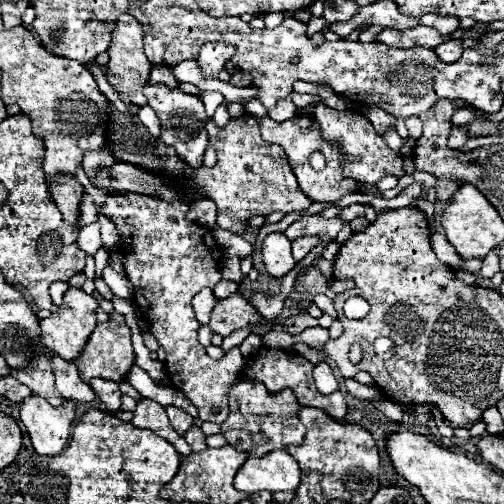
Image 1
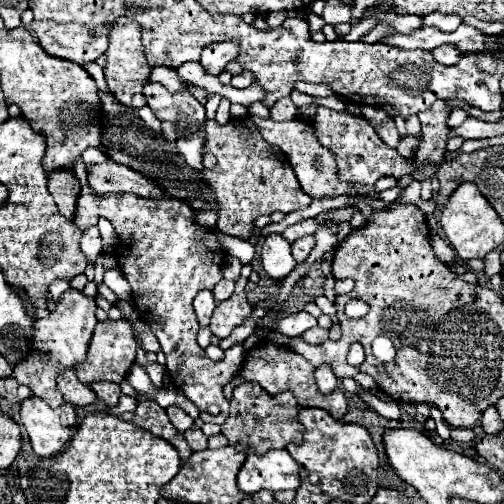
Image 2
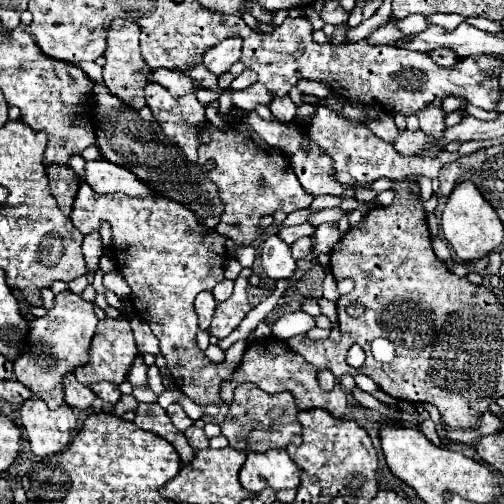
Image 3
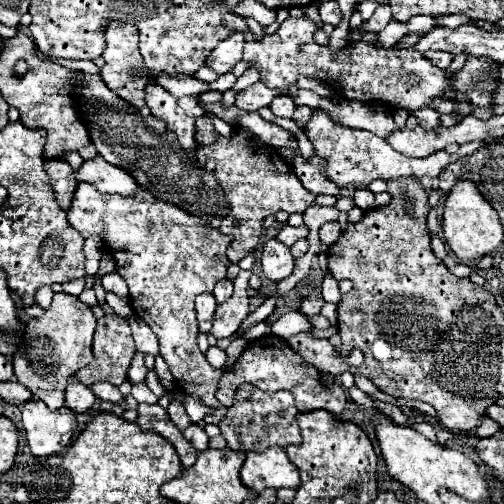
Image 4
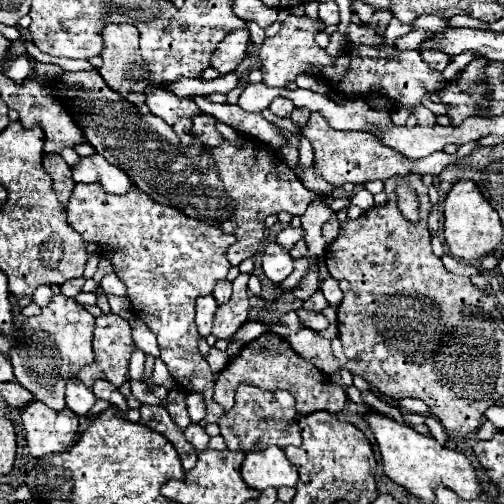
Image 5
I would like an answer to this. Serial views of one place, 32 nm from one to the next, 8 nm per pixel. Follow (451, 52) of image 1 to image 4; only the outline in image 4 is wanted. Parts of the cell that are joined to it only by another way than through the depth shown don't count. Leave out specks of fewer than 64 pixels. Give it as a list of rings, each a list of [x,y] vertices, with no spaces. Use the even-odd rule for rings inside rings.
[[[424,52],[422,54],[426,60],[430,60],[436,68],[440,68],[440,70],[446,70],[448,66],[450,66],[450,62],[452,62],[452,54],[446,54],[446,52]]]

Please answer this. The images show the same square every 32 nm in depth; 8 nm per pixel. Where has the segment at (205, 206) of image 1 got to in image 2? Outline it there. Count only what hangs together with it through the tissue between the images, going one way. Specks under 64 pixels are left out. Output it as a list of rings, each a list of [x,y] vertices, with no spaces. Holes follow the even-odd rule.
[[[206,210],[206,212],[196,212],[196,222],[200,222],[206,228],[214,228],[218,222],[218,212]]]

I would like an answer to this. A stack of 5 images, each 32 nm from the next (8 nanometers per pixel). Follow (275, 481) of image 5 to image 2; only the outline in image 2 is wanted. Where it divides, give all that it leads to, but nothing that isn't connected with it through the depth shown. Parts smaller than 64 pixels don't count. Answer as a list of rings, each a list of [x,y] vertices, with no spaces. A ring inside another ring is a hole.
[[[272,450],[264,456],[248,454],[238,472],[238,486],[248,494],[258,490],[292,490],[300,486],[300,468],[286,450]]]

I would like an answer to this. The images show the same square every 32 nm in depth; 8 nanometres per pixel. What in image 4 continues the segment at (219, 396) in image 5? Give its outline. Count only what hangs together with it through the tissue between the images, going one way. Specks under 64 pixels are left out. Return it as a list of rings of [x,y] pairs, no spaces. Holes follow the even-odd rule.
[[[268,334],[268,336],[262,336],[258,340],[248,342],[248,346],[240,354],[240,358],[232,366],[232,370],[224,372],[224,376],[220,378],[220,384],[216,390],[218,402],[222,406],[230,408],[234,402],[236,388],[244,382],[250,382],[250,384],[258,386],[260,390],[268,390],[268,392],[278,392],[278,390],[292,392],[296,398],[298,412],[312,412],[312,410],[324,408],[324,410],[332,412],[334,416],[338,416],[346,406],[346,392],[342,390],[342,386],[340,384],[324,386],[320,380],[320,372],[312,364],[308,364],[300,354],[296,354],[286,344],[286,340],[282,340],[274,334]]]

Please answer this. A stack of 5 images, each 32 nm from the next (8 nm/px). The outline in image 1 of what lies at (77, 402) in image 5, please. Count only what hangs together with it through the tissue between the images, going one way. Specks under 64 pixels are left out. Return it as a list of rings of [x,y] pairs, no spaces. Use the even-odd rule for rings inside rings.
[[[54,356],[50,362],[52,362],[54,374],[56,374],[56,388],[58,388],[58,392],[62,394],[64,400],[86,404],[86,402],[92,402],[96,398],[90,384],[86,384],[80,378],[74,362],[64,362],[58,356]]]

